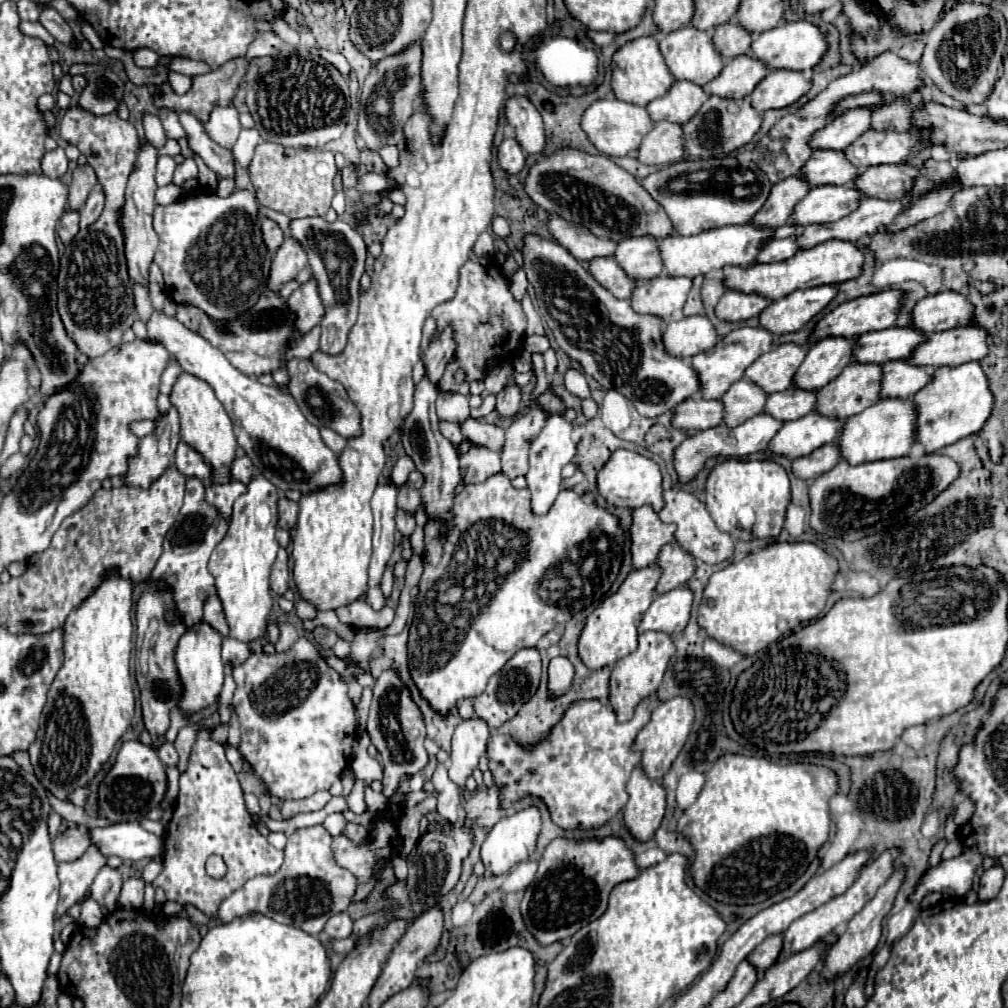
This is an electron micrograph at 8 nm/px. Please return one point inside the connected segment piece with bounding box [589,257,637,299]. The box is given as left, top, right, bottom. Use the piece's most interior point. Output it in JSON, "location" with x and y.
{"location":[605,270]}

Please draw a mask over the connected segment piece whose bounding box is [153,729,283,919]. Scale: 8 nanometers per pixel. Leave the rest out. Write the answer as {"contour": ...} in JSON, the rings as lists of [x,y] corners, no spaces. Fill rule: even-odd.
{"contour":[[[199,731],[193,745],[189,767],[181,775],[181,789],[171,821],[163,835],[163,871],[153,881],[161,887],[169,901],[193,905],[207,917],[217,915],[217,907],[245,881],[257,875],[275,875],[283,865],[283,851],[269,845],[257,831],[253,817],[243,803],[239,779],[225,757],[225,747],[209,739],[209,731]],[[211,855],[221,855],[229,867],[223,879],[213,879],[205,871],[205,861]]]}

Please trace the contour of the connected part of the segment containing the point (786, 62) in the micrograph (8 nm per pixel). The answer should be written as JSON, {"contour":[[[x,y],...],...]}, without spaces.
{"contour":[[[807,21],[783,23],[775,29],[759,33],[757,39],[751,43],[751,57],[763,61],[767,65],[767,71],[775,71],[775,69],[811,71],[821,61],[825,51],[827,51],[827,43],[823,39],[823,33]]]}

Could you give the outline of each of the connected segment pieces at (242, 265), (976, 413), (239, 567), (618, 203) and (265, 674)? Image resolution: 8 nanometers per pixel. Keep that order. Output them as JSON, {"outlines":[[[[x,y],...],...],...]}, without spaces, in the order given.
{"outlines":[[[[235,191],[227,199],[221,199],[213,193],[199,193],[175,201],[167,207],[155,207],[155,231],[159,235],[159,247],[155,253],[155,263],[163,271],[165,279],[165,293],[175,303],[187,303],[203,309],[211,319],[223,321],[237,317],[251,309],[259,299],[259,293],[267,285],[269,267],[273,253],[267,251],[263,245],[261,229],[257,223],[257,199],[249,191]]],[[[963,363],[957,367],[939,367],[931,375],[929,383],[911,397],[917,411],[915,441],[921,443],[927,453],[951,445],[971,433],[979,433],[993,409],[993,395],[987,385],[987,377],[979,363]]],[[[255,475],[247,493],[233,505],[233,517],[225,539],[215,547],[209,560],[209,573],[215,577],[217,595],[229,625],[229,637],[251,643],[265,635],[265,623],[273,607],[269,573],[277,557],[277,489],[263,475]]],[[[561,147],[531,165],[525,191],[547,213],[583,225],[601,239],[617,243],[627,237],[651,235],[663,239],[673,235],[673,225],[663,207],[651,201],[651,195],[641,183],[631,173],[617,167],[607,155],[589,155],[573,147]]],[[[299,639],[285,653],[275,653],[275,655],[267,655],[267,653],[257,655],[257,653],[253,653],[243,665],[233,669],[233,679],[237,683],[237,689],[235,689],[235,695],[233,695],[233,709],[235,709],[239,725],[241,725],[239,753],[247,759],[253,773],[265,783],[269,795],[279,797],[279,799],[285,801],[285,799],[305,799],[305,797],[309,797],[317,791],[327,791],[333,785],[333,781],[339,779],[341,771],[347,767],[347,761],[351,759],[351,747],[353,747],[353,741],[355,741],[355,735],[357,735],[357,727],[355,727],[355,707],[353,707],[351,699],[347,697],[347,685],[341,681],[341,675],[325,663],[323,655],[319,653],[319,647],[309,639]]]]}

